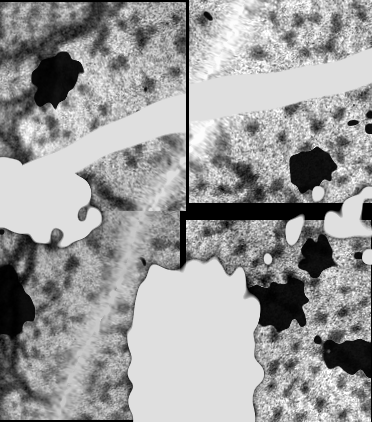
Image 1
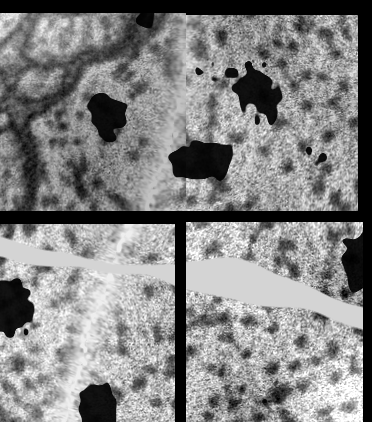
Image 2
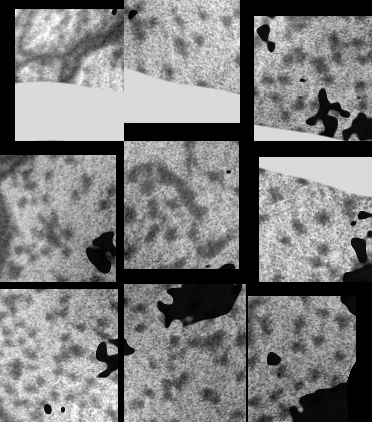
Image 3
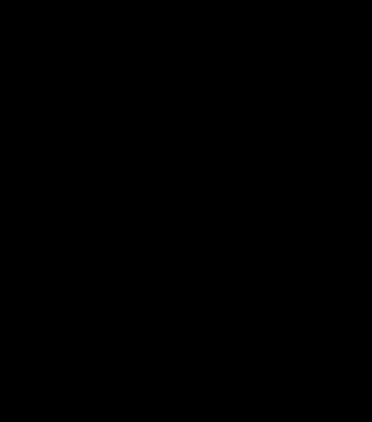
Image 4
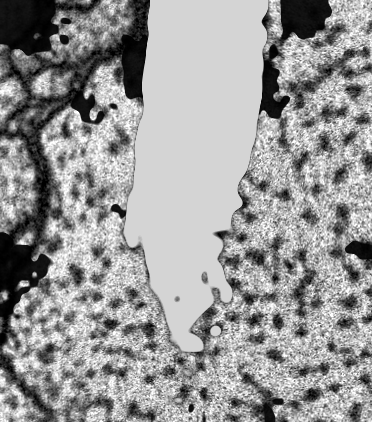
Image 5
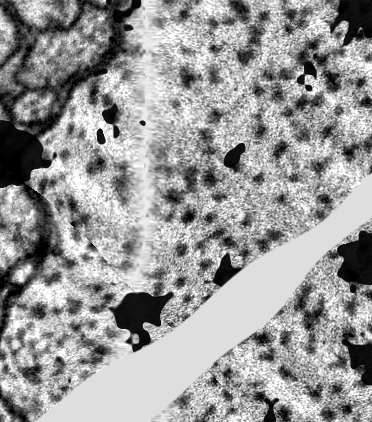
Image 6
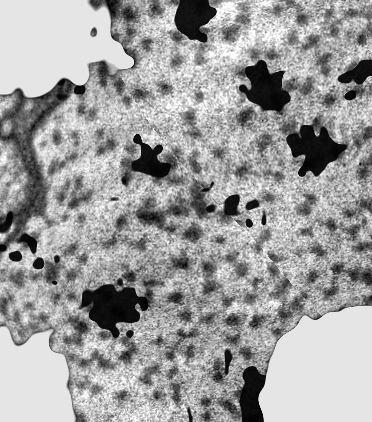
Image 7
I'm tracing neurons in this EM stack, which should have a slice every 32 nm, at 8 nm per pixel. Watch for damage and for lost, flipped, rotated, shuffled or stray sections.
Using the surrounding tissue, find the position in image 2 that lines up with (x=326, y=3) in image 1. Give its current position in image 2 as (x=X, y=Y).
(x=337, y=66)

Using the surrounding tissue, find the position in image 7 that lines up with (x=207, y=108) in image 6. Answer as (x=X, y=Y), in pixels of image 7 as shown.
(x=192, y=88)

